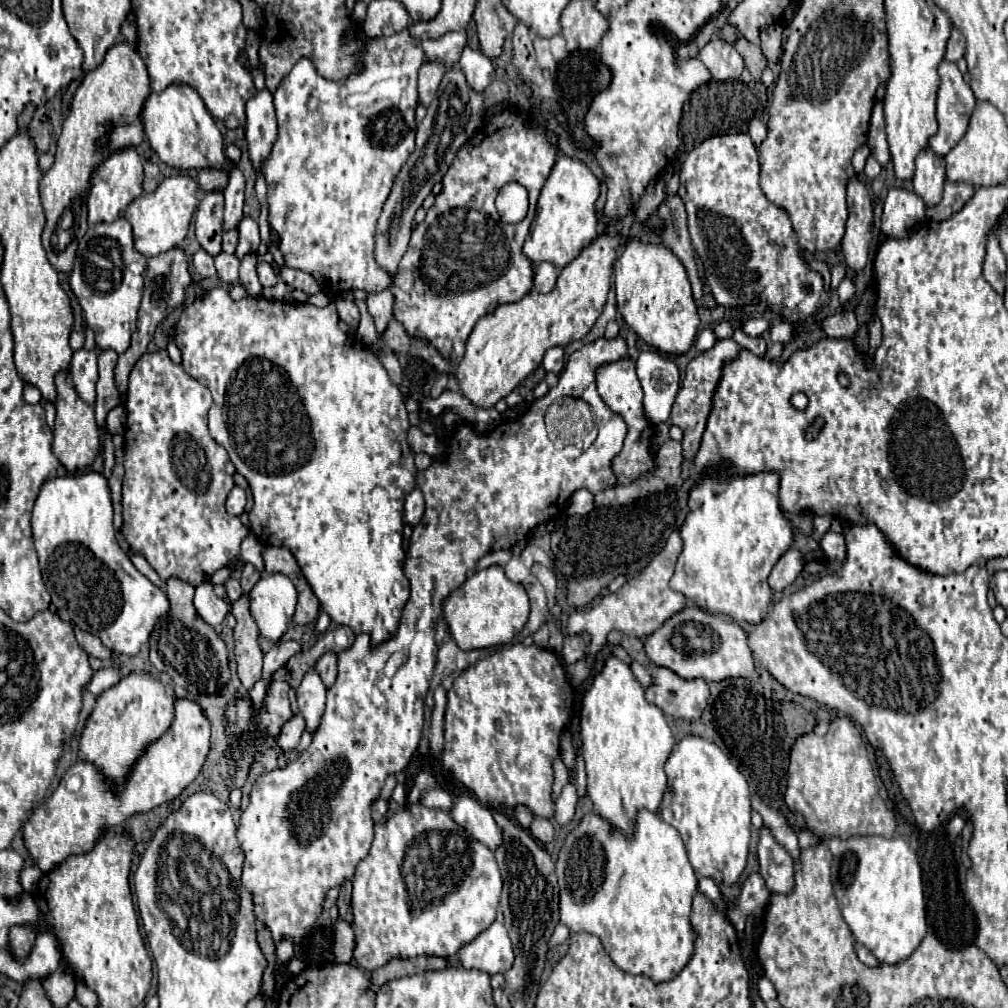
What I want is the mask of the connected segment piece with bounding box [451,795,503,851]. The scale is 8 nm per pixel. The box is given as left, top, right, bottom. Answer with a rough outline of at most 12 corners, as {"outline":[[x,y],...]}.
{"outline":[[461,795],[451,817],[491,851],[503,843],[491,811]]}

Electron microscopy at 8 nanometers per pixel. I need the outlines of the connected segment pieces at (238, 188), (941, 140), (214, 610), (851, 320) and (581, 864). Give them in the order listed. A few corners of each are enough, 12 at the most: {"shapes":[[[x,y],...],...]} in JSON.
{"shapes":[[[237,167],[229,173],[223,231],[243,217],[245,177]],[[939,63],[937,123],[929,147],[945,157],[977,103],[955,63]],[[209,581],[195,589],[195,609],[203,621],[221,627],[229,605]],[[851,309],[829,315],[819,325],[827,337],[841,339],[857,333]],[[639,811],[585,815],[557,859],[561,923],[655,983],[693,957],[697,875]]]}

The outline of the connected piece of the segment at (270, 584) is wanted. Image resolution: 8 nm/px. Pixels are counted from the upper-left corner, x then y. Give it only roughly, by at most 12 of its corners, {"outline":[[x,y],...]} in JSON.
{"outline":[[283,573],[253,587],[251,613],[263,637],[279,641],[297,591]]}

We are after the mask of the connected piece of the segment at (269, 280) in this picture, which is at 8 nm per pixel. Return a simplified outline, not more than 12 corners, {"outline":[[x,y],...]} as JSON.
{"outline":[[259,263],[257,273],[263,287],[277,285],[277,275],[269,263]]}

